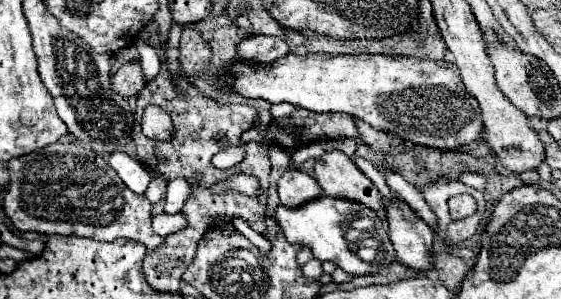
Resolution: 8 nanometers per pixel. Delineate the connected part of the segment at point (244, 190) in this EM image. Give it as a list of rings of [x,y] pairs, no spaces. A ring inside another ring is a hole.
[[[236,173],[236,175],[230,175],[228,179],[222,179],[222,181],[214,183],[210,187],[210,191],[214,195],[218,195],[218,193],[242,193],[246,197],[256,199],[258,191],[260,191],[260,181],[254,175]]]

